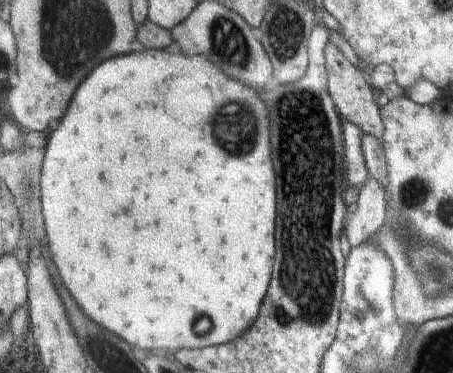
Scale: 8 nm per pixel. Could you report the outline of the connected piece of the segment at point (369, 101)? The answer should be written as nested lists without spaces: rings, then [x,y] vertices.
[[[331,41],[327,44],[326,58],[327,71],[330,76],[330,94],[342,119],[355,123],[366,135],[375,136],[377,140],[381,140],[381,144],[384,144],[385,124],[379,104],[373,94],[375,89],[369,84],[367,77],[351,64],[347,56]]]

